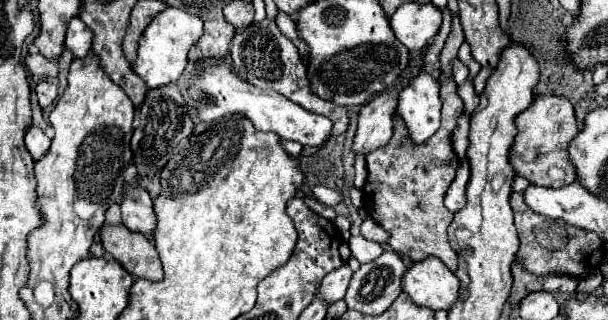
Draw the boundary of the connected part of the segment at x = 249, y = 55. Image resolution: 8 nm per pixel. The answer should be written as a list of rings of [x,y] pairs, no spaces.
[[[263,20],[259,24],[251,24],[251,26],[243,28],[241,32],[237,32],[231,42],[229,52],[231,52],[231,60],[233,60],[233,70],[243,80],[247,80],[259,88],[271,88],[271,90],[283,94],[285,98],[289,98],[291,102],[303,106],[305,110],[331,118],[331,122],[333,122],[331,136],[343,134],[347,130],[347,126],[349,126],[347,110],[343,106],[335,106],[333,102],[327,102],[311,92],[311,86],[307,82],[305,62],[301,60],[295,44],[281,34],[281,30],[277,28],[277,24],[273,20]]]

